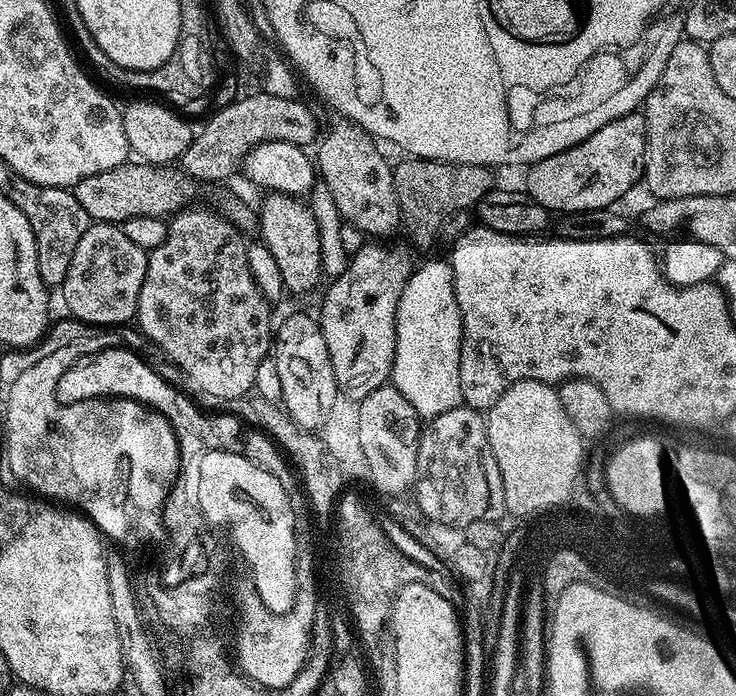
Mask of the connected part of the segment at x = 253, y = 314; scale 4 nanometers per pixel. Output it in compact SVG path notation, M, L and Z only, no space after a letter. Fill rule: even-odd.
M189 206L182 212L176 213L175 216L168 220L168 237L162 246L158 246L153 252L147 253L148 265L146 266L145 281L142 282L141 293L138 295L138 304L135 323L141 332L148 339L153 340L156 345L178 367L192 379L193 385L197 389L201 388L204 392L209 392L216 400L236 400L247 397L254 389L254 374L258 374L258 362L262 362L270 352L270 345L274 340L274 320L272 324L269 301L265 300L258 286L255 284L254 274L251 273L250 266L247 265L247 248L245 233L239 232L230 221L226 219L219 211L211 212L208 208L196 208Z

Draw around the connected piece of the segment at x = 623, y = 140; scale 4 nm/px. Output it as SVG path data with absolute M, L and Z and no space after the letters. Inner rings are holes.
M639 111L620 116L614 122L599 128L590 138L586 138L573 148L550 154L529 167L528 195L548 209L549 213L569 214L592 211L595 208L610 208L616 198L621 197L630 187L638 183L644 175L644 152L648 148L646 122Z

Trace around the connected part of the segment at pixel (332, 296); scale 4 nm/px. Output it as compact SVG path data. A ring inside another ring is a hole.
M366 242L362 250L351 253L346 270L335 277L320 304L318 319L320 329L326 338L326 350L330 350L330 362L334 366L336 387L348 400L359 402L366 394L378 390L378 386L389 383L396 349L396 311L402 298L402 290L412 277L414 252L407 243Z

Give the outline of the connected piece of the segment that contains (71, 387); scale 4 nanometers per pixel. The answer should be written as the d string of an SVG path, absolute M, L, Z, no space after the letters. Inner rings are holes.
M129 348L103 349L80 357L58 380L56 399L62 404L73 404L97 398L123 398L156 408L162 404L162 377L141 356Z

